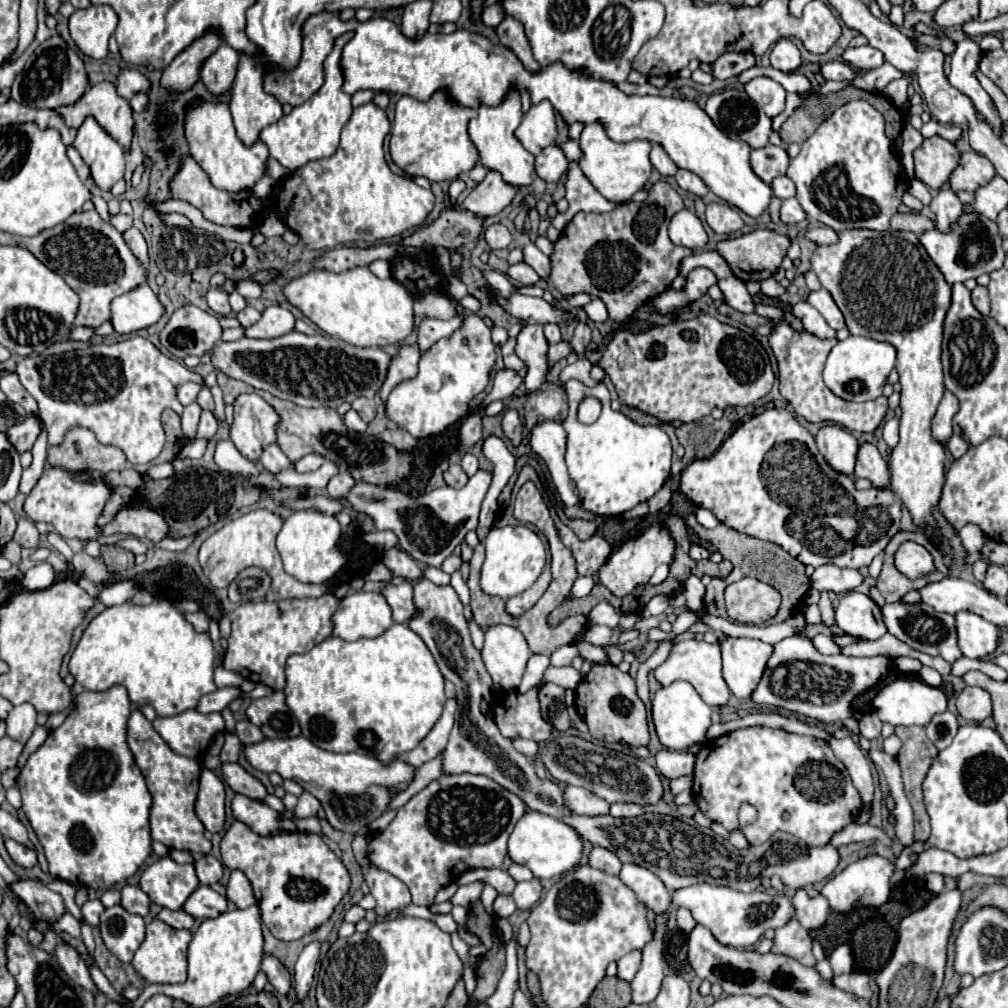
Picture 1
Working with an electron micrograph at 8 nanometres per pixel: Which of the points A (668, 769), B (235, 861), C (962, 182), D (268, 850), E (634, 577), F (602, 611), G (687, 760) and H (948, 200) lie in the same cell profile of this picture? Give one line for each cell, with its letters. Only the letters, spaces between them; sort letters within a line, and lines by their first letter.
A G
B D
C
E
F
H

